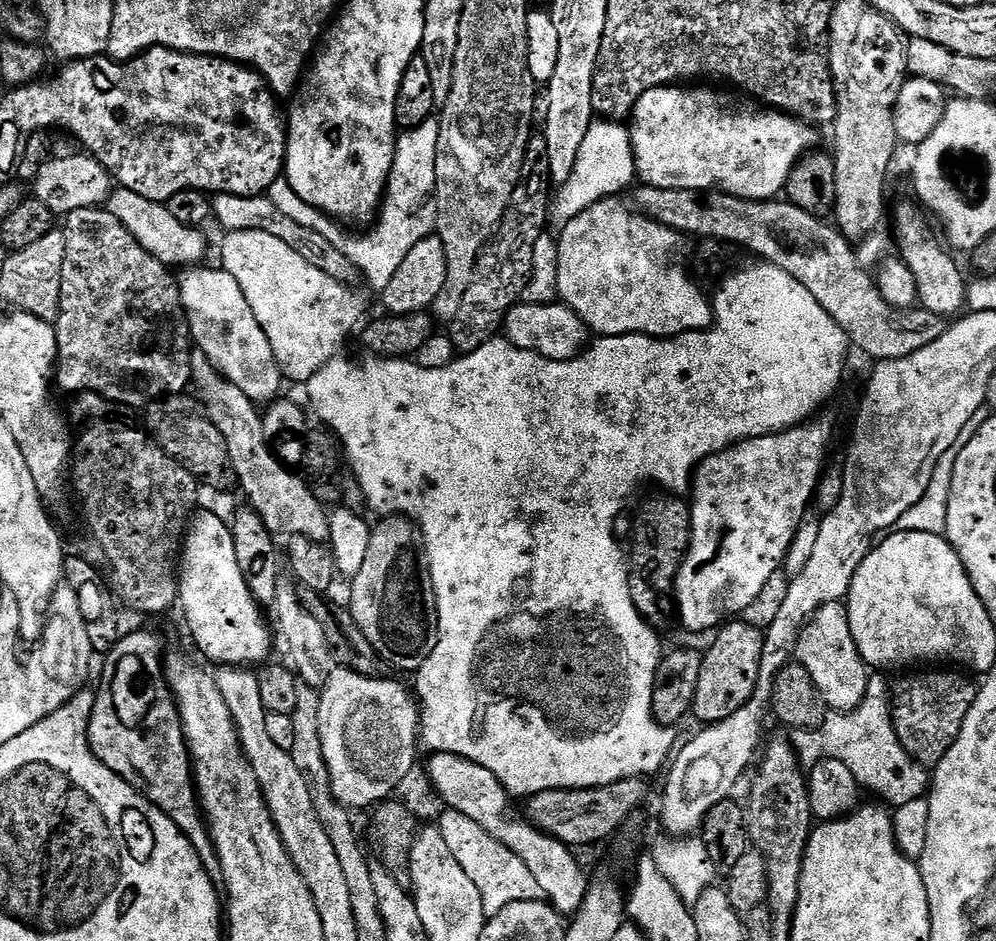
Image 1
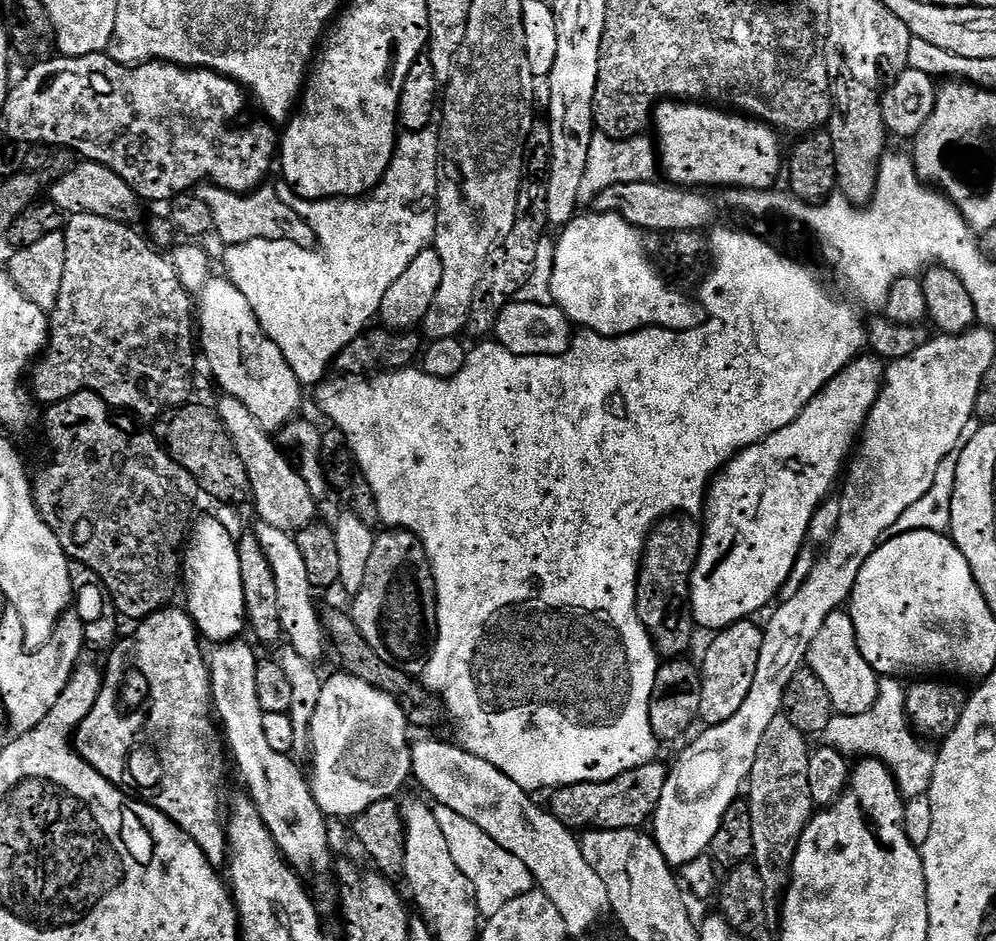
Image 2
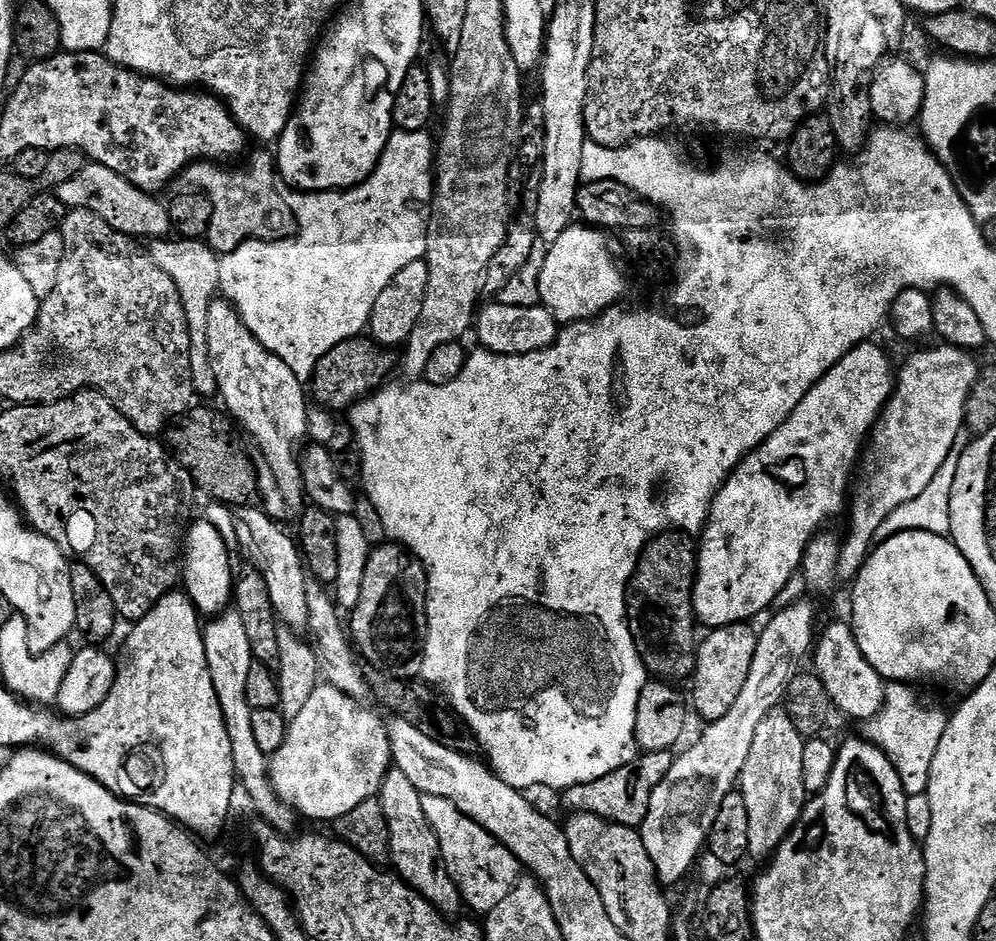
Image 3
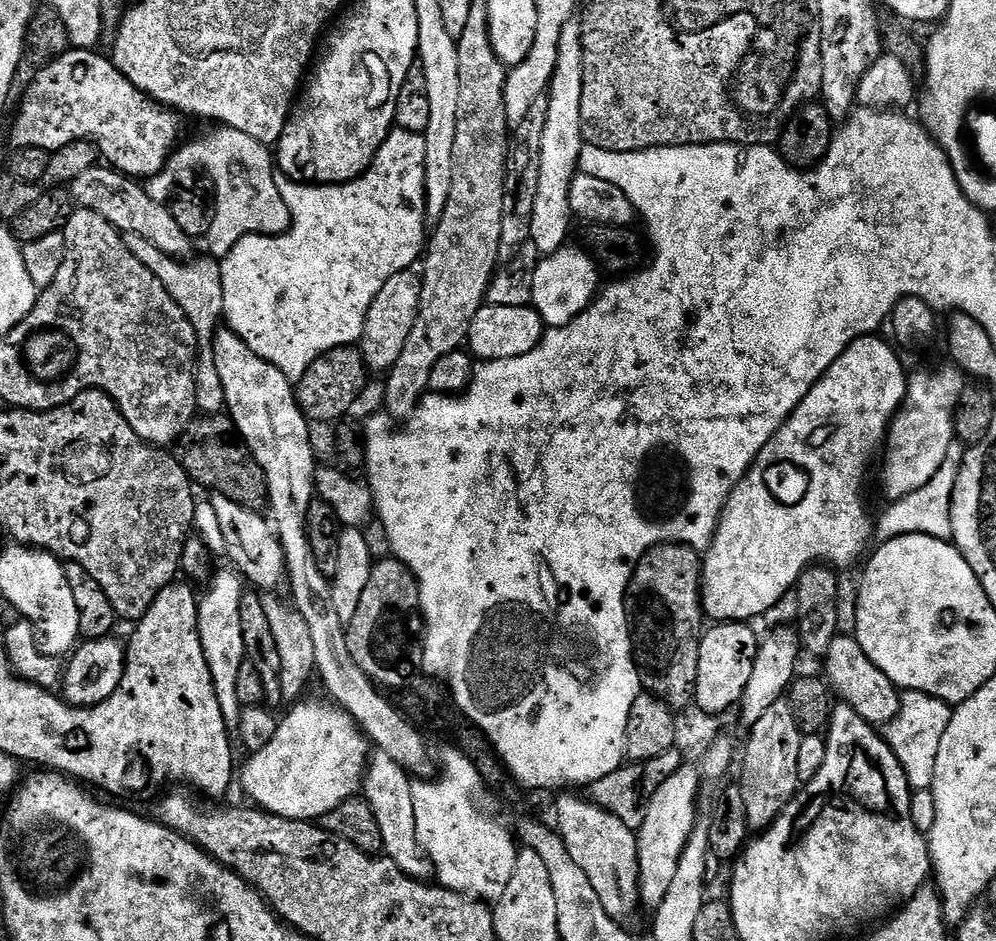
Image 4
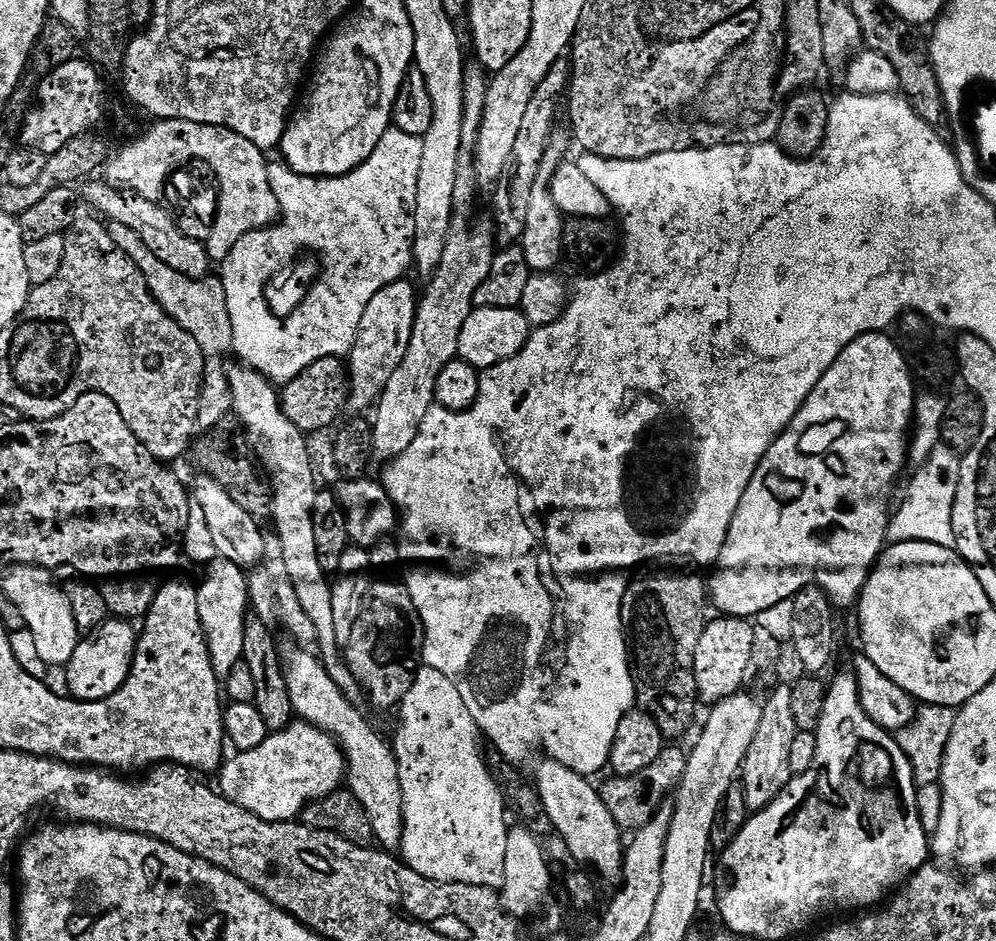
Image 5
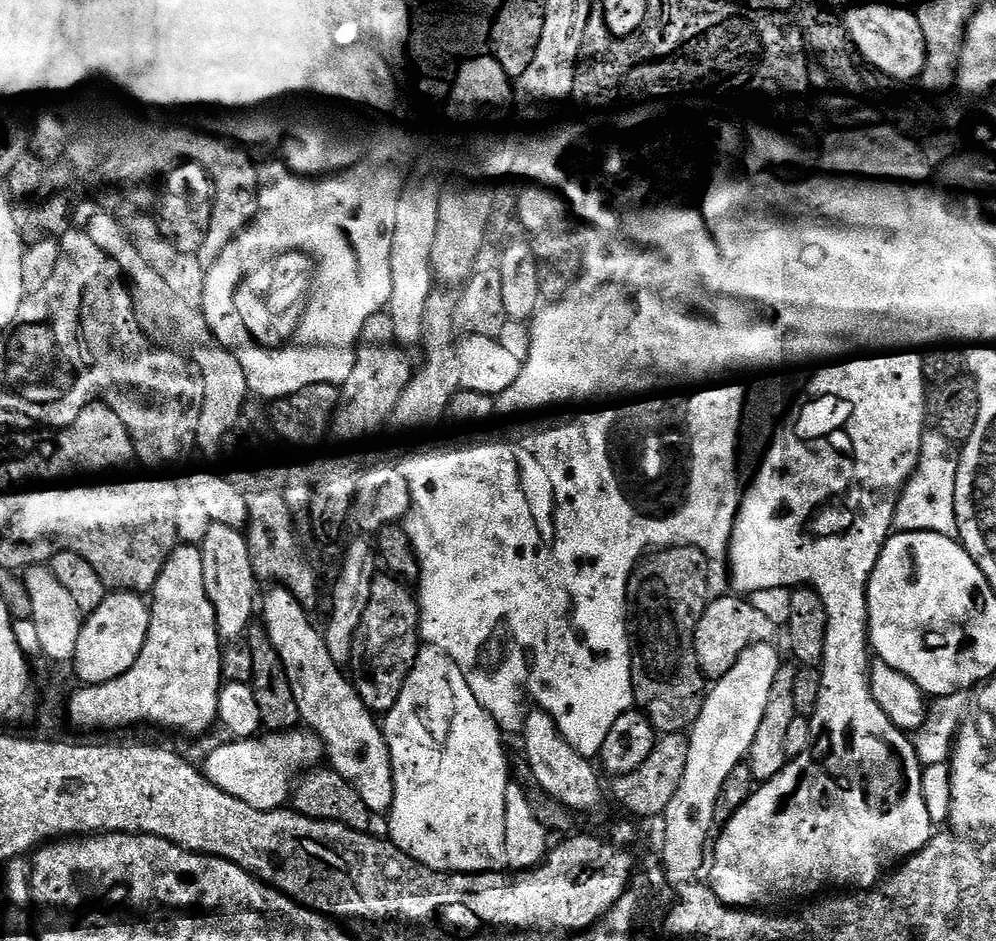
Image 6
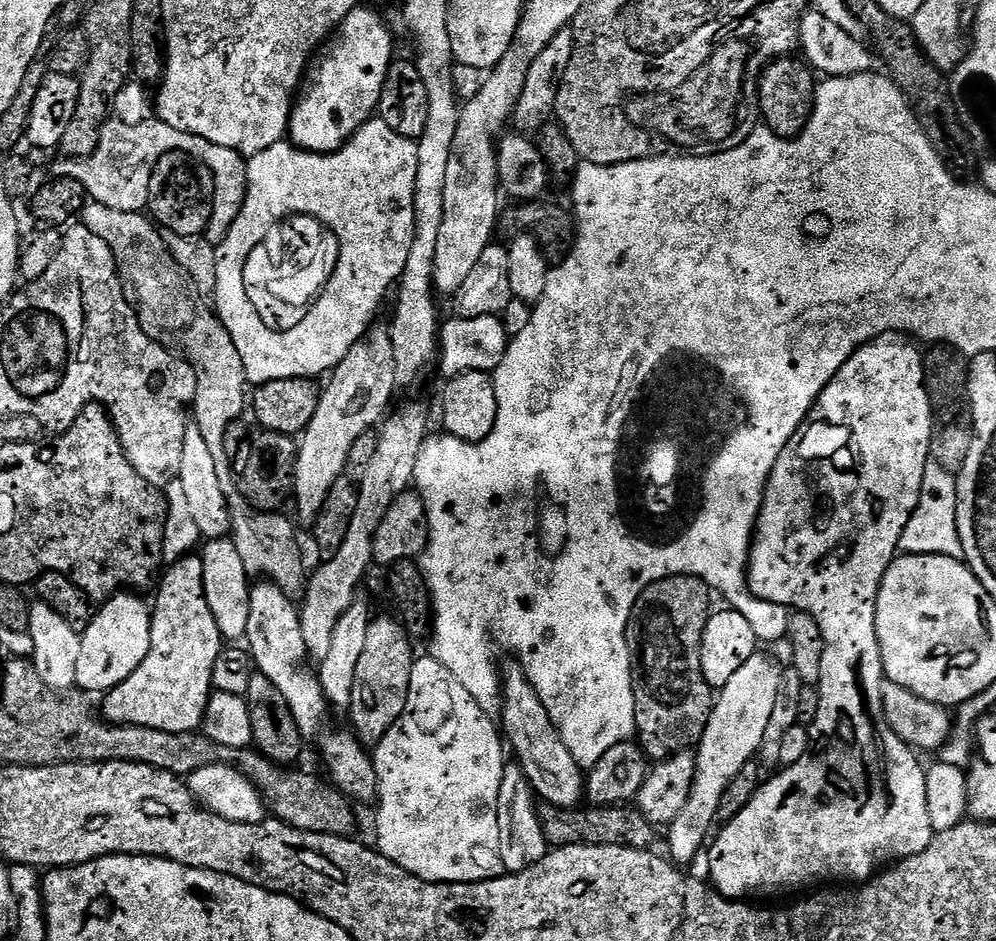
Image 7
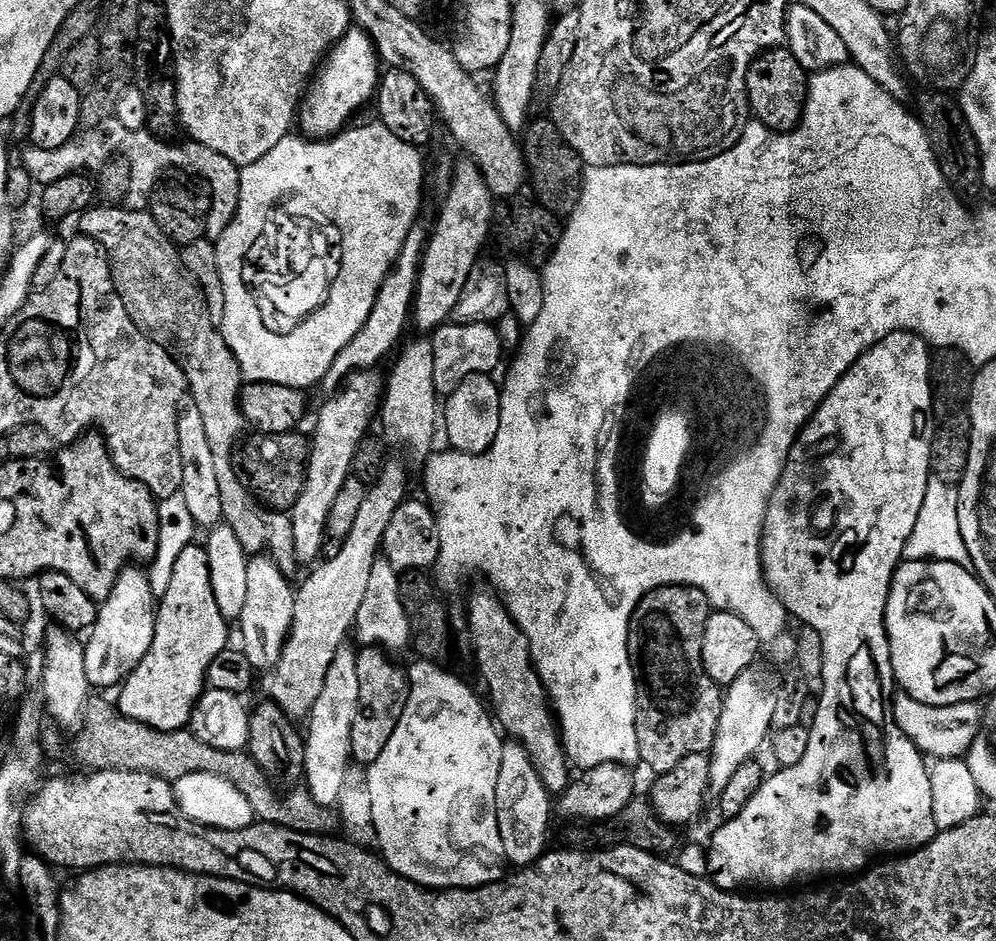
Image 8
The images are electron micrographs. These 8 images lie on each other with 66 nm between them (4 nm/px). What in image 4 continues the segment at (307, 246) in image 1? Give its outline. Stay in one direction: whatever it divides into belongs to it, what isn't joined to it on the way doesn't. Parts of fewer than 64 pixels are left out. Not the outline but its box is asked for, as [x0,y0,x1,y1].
[144,126,292,258]

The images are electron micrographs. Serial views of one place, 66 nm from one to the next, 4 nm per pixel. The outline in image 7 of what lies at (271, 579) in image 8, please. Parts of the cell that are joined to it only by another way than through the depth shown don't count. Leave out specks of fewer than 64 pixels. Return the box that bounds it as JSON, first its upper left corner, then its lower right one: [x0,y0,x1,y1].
[246,582,330,738]

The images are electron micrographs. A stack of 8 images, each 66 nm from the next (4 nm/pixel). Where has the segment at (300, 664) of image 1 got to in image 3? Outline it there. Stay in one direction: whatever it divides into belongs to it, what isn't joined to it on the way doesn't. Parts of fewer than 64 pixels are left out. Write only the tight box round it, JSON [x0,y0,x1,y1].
[235,506,307,629]

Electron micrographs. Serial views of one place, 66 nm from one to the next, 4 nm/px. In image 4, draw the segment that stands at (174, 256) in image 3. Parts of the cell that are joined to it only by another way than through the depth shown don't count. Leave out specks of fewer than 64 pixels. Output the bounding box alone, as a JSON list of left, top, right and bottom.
[124,234,225,414]

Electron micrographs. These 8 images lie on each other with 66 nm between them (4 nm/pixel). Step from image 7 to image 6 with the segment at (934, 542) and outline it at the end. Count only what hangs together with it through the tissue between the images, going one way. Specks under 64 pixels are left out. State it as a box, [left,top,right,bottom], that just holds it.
[894,447,958,541]

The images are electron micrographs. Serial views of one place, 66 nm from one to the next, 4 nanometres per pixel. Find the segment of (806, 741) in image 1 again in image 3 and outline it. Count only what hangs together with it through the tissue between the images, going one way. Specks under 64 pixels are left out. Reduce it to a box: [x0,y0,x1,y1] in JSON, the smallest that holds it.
[863,682,949,796]

